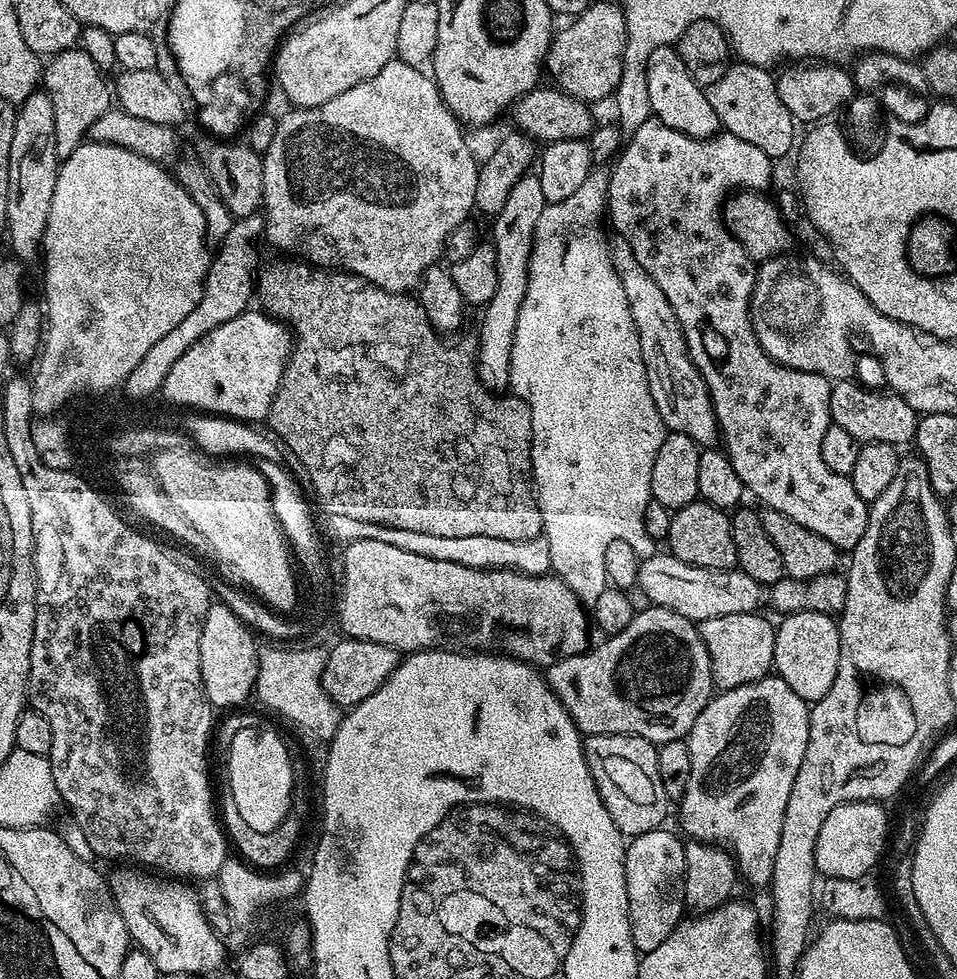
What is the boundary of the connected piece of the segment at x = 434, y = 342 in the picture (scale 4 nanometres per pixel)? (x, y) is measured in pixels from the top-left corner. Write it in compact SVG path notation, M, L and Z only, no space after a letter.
M280 258L277 264L265 263L261 267L256 277L255 299L260 300L259 307L273 320L279 320L281 324L287 326L293 337L292 353L288 356L288 364L284 368L284 377L280 383L280 388L276 392L276 397L272 403L266 417L267 423L272 423L275 439L279 441L285 449L287 447L296 455L298 463L304 467L304 472L308 475L308 480L312 483L312 492L316 495L318 503L324 507L327 514L338 514L342 518L358 518L358 522L370 522L371 524L381 524L387 528L397 528L398 530L418 530L418 534L434 534L438 538L506 538L506 542L522 542L523 540L533 540L535 536L541 535L544 523L540 517L540 505L538 497L534 491L532 483L532 419L530 418L530 406L525 400L519 400L517 396L511 394L497 394L493 389L487 388L480 380L476 372L476 350L477 341L456 340L453 344L444 345L441 333L437 332L435 326L426 318L426 310L422 310L419 299L403 292L387 292L370 282L363 280L361 276L353 276L350 272L339 270L325 270L319 266L313 266L307 262L301 262L296 258Z

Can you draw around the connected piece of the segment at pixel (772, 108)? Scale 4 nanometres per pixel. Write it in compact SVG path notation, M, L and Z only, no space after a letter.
M734 62L728 67L726 74L722 74L722 78L718 78L718 82L711 84L706 91L710 106L714 106L714 114L718 114L718 122L723 131L758 146L758 150L773 158L793 151L798 140L798 124L792 119L790 110L786 110L782 98L778 98L776 76L769 69Z

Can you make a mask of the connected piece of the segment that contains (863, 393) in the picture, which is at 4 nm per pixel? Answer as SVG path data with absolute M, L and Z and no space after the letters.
M852 378L832 384L830 414L831 423L842 426L842 430L849 432L850 438L860 441L861 444L886 442L903 446L911 445L916 438L918 414L910 405L891 390L864 388Z

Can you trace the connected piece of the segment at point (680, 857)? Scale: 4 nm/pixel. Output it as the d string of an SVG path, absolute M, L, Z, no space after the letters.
M661 826L650 830L641 836L631 837L624 850L624 873L626 874L626 898L628 899L628 921L630 934L637 953L643 954L650 950L658 950L666 938L685 919L684 907L684 845L675 831L667 832L667 827Z

